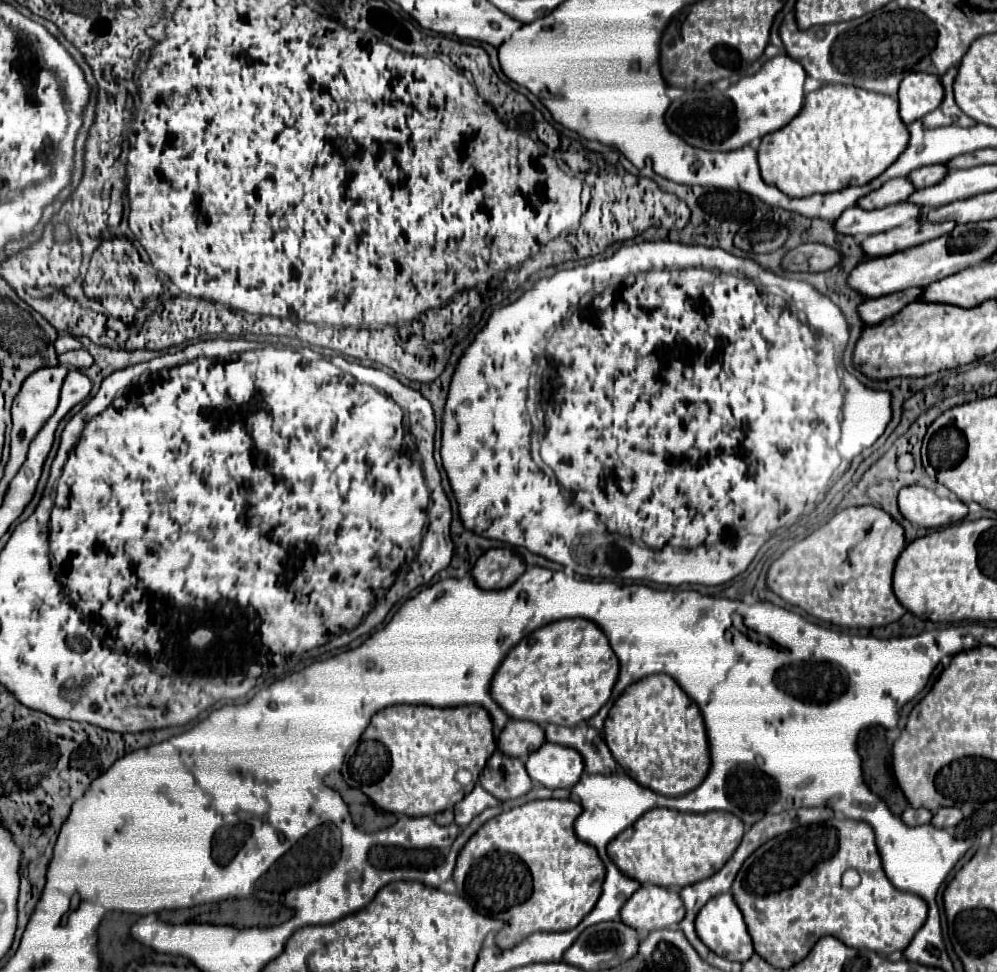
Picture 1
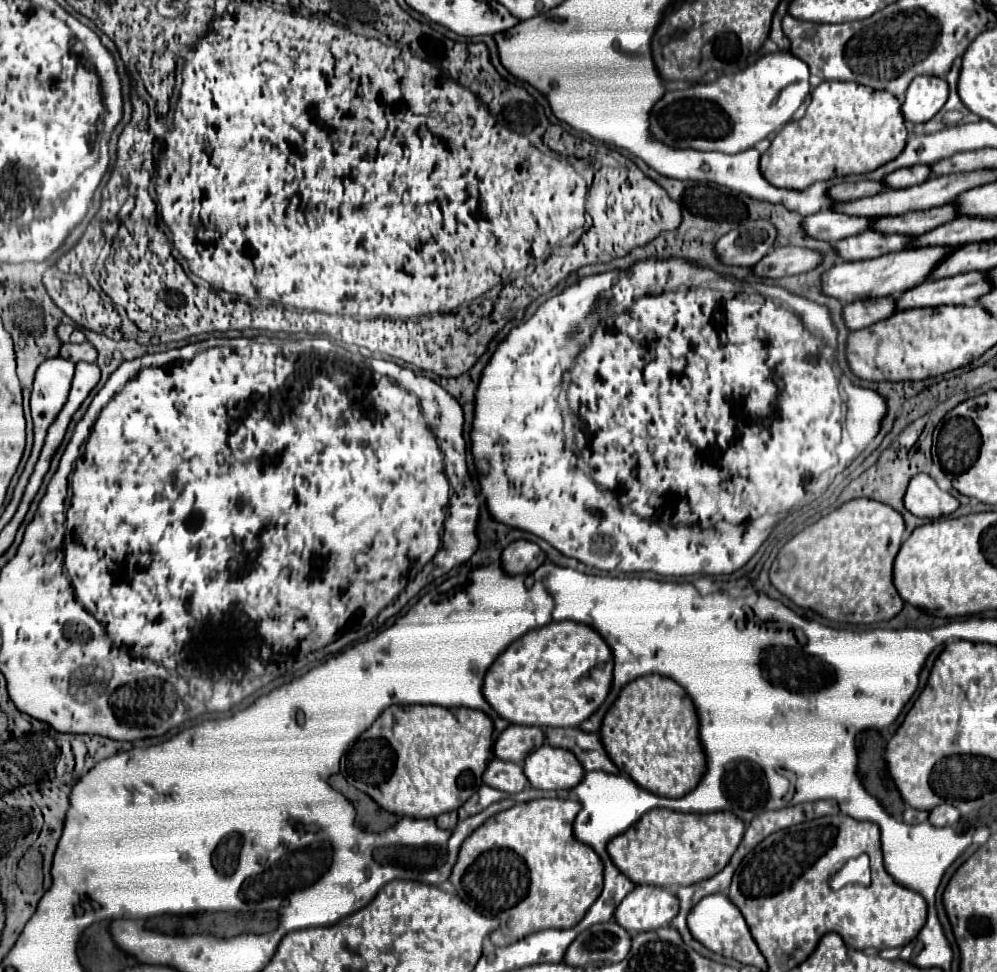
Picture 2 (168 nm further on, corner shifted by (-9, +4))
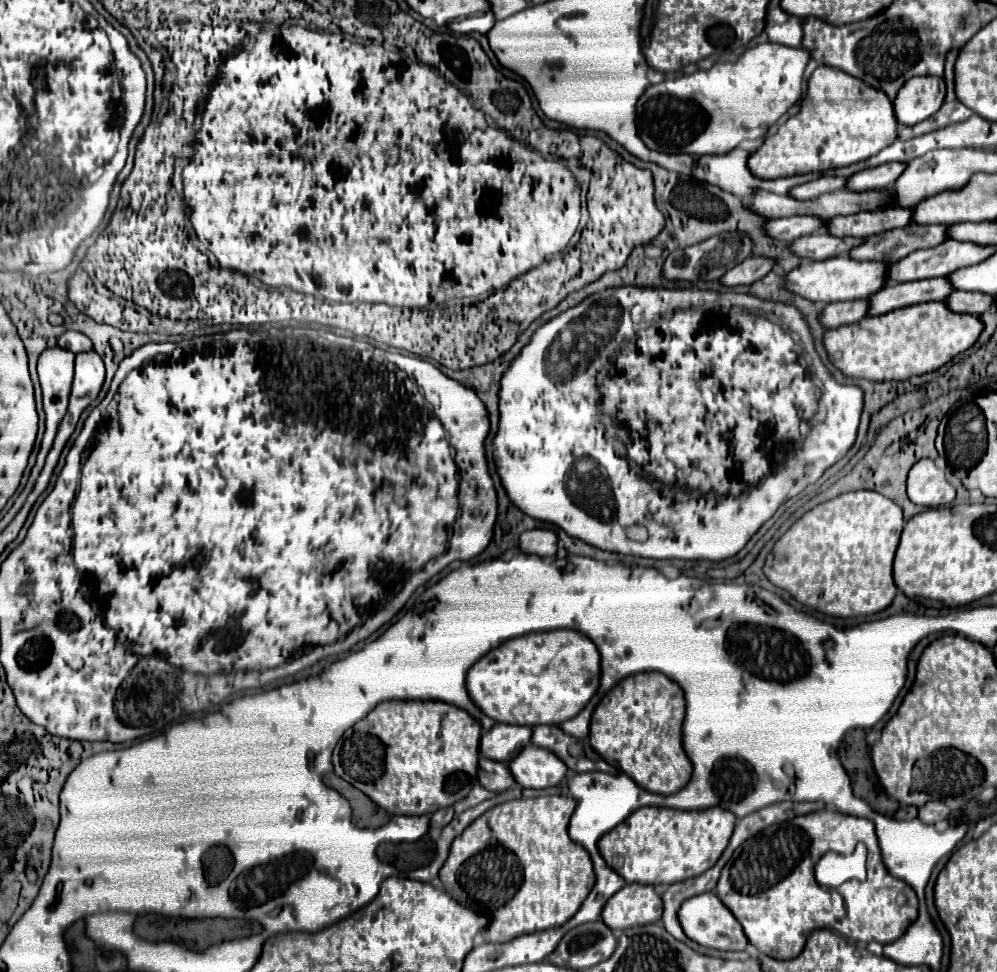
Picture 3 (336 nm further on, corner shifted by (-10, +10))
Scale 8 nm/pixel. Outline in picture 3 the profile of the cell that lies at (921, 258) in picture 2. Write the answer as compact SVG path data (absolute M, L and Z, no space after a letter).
M835 256L829 260L821 260L821 262L799 264L785 276L783 286L789 292L803 296L811 302L819 302L819 304L851 302L851 300L871 298L879 288L885 286L885 274L887 274L887 264L883 262L857 262L847 256Z

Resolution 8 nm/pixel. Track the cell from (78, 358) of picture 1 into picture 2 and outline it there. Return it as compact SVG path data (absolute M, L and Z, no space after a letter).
M82 342L82 344L62 344L60 348L60 356L70 360L70 362L96 362L98 352L90 342Z

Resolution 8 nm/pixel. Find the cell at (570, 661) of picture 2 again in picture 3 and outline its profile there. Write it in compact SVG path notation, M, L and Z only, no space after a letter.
M553 630L553 632L537 632L527 636L517 636L495 650L487 652L481 660L477 660L467 672L467 692L475 706L481 708L483 714L503 724L519 724L519 726L537 726L537 724L561 724L573 716L577 716L589 698L595 694L599 686L599 652L595 644L575 632L575 630Z

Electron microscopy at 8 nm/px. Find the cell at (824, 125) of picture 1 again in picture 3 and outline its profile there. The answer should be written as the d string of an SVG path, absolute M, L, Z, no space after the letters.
M817 66L807 82L807 96L801 100L799 114L791 116L777 134L767 136L763 144L749 156L747 166L751 174L757 178L783 178L783 176L795 176L795 174L807 174L807 172L819 172L827 168L839 168L847 164L855 164L859 160L875 156L875 152L881 152L889 144L897 140L897 120L893 116L893 104L887 100L885 92L879 92L867 84L863 84L859 78L849 76L847 72L831 66Z

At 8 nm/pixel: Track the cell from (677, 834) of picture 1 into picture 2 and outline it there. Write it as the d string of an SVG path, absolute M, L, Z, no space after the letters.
M654 808L626 832L608 842L608 854L616 868L636 884L690 886L712 878L726 866L742 842L744 822L726 810L712 814L688 814Z

